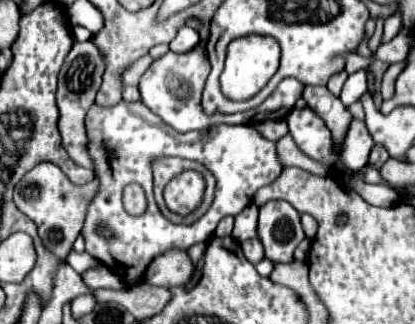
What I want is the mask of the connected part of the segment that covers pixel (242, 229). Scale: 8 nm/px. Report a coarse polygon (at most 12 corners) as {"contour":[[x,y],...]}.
{"contour":[[247,205],[235,217],[233,237],[257,237],[257,205]]}

